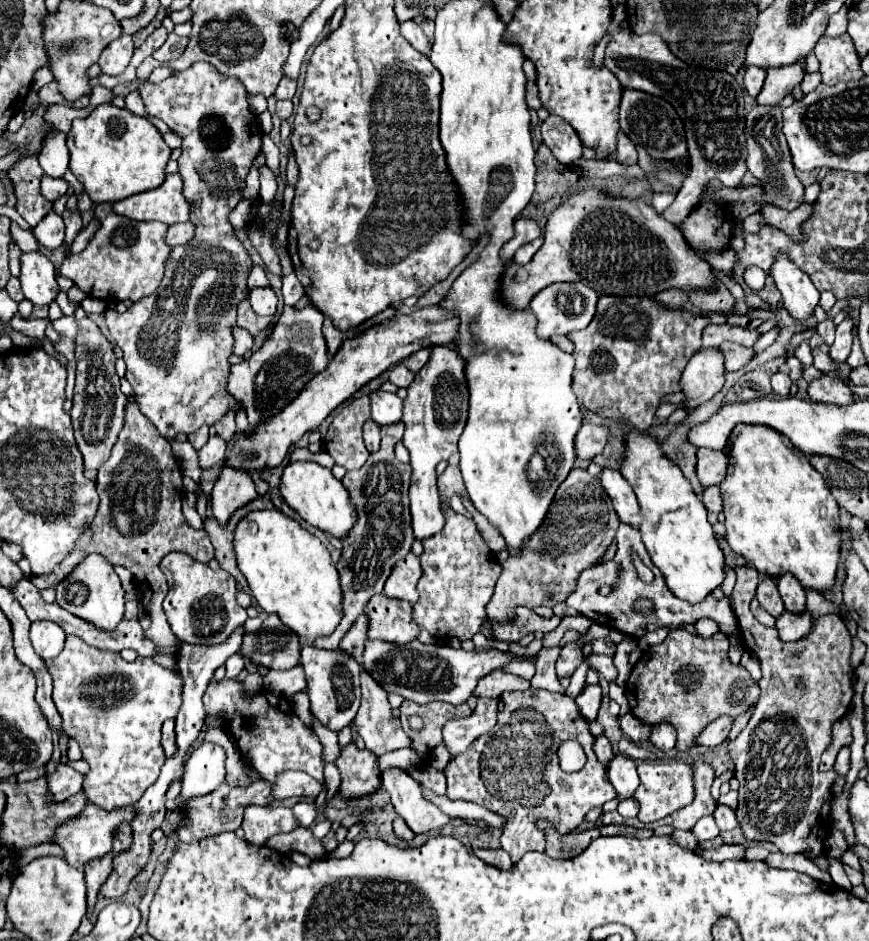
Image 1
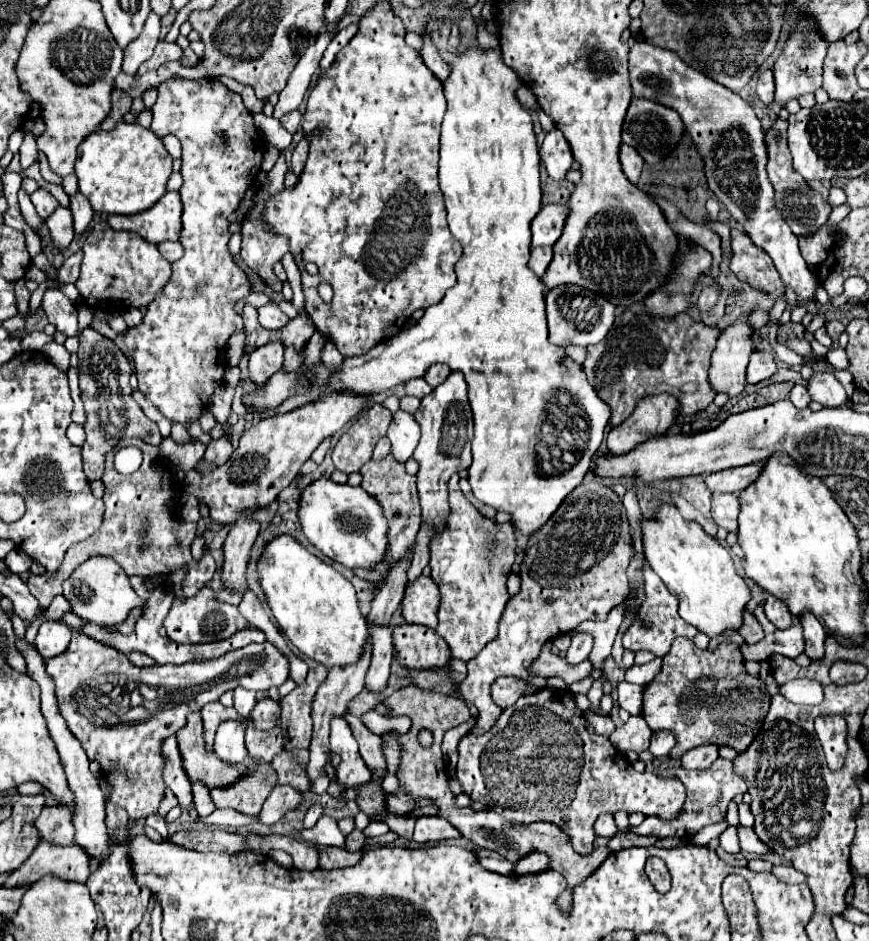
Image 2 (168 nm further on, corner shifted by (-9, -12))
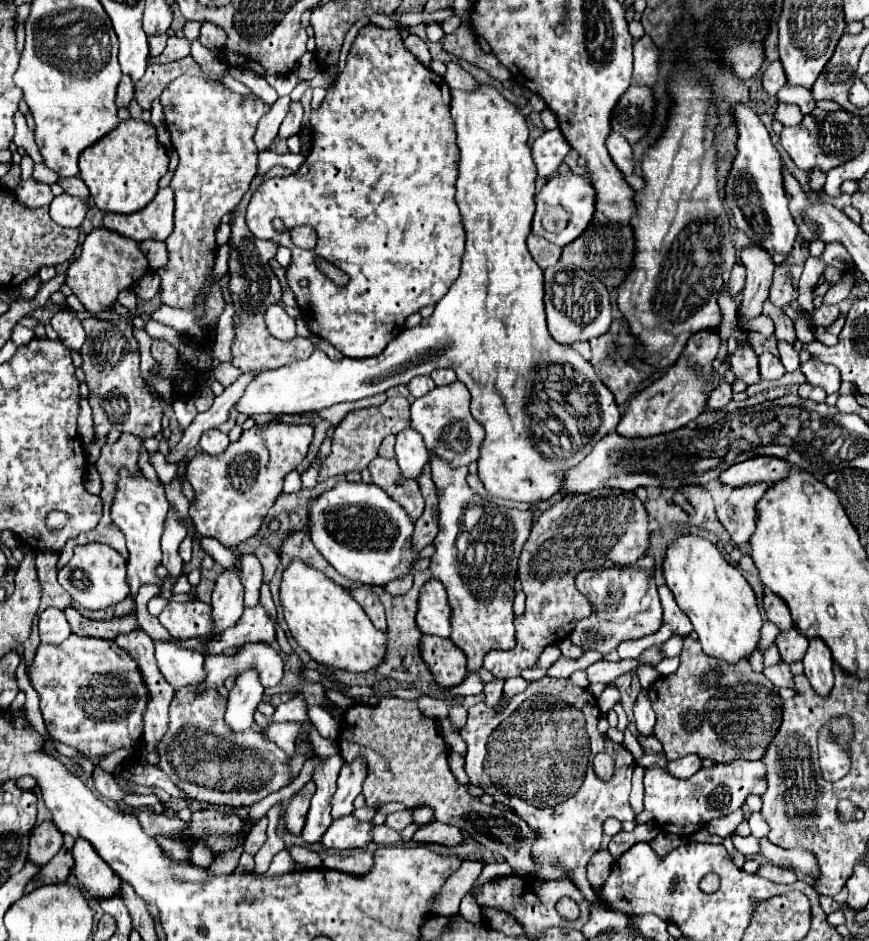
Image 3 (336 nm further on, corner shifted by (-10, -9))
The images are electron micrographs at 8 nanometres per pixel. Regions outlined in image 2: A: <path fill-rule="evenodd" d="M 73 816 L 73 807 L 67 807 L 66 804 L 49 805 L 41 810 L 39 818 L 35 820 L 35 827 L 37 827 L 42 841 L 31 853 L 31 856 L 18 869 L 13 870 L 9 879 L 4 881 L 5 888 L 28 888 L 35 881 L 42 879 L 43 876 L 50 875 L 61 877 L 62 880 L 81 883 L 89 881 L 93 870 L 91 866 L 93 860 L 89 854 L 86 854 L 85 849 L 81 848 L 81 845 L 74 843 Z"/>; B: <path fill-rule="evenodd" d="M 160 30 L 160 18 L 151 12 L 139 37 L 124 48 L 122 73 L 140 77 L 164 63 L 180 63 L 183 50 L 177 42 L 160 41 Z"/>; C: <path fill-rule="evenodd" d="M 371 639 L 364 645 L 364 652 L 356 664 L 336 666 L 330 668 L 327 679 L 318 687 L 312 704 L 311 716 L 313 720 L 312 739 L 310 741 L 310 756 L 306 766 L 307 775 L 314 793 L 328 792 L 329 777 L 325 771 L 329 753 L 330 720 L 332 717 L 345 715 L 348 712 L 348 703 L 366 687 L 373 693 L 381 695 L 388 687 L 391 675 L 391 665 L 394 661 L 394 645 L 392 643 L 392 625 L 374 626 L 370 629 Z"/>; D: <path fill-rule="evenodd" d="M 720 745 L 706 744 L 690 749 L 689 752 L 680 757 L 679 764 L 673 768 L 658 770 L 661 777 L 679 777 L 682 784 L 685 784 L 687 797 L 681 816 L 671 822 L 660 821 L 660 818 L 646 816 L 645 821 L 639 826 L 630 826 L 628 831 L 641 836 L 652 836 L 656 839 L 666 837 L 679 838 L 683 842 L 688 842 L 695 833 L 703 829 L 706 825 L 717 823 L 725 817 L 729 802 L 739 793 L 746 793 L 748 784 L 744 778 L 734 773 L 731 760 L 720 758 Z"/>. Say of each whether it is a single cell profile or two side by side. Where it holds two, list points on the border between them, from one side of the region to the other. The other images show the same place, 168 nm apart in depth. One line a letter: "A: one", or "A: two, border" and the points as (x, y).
A: two, border (42, 840), (48, 840), (55, 844), (73, 843)
B: two, border (159, 41), (156, 43), (150, 56), (138, 67), (135, 73), (136, 76)
C: two, border (371, 639), (371, 657), (364, 677), (365, 686)
D: two, border (719, 758), (716, 758), (704, 768), (685, 768), (678, 764)

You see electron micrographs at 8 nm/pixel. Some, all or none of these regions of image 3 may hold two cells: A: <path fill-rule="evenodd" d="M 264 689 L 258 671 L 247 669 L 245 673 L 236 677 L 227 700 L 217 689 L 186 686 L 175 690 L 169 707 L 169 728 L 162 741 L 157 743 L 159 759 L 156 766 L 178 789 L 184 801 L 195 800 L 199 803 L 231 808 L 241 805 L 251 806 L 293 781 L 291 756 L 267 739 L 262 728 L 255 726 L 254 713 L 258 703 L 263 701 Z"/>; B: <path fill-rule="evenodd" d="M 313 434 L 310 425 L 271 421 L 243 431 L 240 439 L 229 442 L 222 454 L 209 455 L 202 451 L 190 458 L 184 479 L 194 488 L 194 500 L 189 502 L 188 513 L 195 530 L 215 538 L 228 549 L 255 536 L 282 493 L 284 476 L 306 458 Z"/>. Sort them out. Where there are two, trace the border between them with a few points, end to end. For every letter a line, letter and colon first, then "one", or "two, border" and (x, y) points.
A: two, border (227, 700), (224, 720), (229, 727), (237, 731), (254, 726)
B: one

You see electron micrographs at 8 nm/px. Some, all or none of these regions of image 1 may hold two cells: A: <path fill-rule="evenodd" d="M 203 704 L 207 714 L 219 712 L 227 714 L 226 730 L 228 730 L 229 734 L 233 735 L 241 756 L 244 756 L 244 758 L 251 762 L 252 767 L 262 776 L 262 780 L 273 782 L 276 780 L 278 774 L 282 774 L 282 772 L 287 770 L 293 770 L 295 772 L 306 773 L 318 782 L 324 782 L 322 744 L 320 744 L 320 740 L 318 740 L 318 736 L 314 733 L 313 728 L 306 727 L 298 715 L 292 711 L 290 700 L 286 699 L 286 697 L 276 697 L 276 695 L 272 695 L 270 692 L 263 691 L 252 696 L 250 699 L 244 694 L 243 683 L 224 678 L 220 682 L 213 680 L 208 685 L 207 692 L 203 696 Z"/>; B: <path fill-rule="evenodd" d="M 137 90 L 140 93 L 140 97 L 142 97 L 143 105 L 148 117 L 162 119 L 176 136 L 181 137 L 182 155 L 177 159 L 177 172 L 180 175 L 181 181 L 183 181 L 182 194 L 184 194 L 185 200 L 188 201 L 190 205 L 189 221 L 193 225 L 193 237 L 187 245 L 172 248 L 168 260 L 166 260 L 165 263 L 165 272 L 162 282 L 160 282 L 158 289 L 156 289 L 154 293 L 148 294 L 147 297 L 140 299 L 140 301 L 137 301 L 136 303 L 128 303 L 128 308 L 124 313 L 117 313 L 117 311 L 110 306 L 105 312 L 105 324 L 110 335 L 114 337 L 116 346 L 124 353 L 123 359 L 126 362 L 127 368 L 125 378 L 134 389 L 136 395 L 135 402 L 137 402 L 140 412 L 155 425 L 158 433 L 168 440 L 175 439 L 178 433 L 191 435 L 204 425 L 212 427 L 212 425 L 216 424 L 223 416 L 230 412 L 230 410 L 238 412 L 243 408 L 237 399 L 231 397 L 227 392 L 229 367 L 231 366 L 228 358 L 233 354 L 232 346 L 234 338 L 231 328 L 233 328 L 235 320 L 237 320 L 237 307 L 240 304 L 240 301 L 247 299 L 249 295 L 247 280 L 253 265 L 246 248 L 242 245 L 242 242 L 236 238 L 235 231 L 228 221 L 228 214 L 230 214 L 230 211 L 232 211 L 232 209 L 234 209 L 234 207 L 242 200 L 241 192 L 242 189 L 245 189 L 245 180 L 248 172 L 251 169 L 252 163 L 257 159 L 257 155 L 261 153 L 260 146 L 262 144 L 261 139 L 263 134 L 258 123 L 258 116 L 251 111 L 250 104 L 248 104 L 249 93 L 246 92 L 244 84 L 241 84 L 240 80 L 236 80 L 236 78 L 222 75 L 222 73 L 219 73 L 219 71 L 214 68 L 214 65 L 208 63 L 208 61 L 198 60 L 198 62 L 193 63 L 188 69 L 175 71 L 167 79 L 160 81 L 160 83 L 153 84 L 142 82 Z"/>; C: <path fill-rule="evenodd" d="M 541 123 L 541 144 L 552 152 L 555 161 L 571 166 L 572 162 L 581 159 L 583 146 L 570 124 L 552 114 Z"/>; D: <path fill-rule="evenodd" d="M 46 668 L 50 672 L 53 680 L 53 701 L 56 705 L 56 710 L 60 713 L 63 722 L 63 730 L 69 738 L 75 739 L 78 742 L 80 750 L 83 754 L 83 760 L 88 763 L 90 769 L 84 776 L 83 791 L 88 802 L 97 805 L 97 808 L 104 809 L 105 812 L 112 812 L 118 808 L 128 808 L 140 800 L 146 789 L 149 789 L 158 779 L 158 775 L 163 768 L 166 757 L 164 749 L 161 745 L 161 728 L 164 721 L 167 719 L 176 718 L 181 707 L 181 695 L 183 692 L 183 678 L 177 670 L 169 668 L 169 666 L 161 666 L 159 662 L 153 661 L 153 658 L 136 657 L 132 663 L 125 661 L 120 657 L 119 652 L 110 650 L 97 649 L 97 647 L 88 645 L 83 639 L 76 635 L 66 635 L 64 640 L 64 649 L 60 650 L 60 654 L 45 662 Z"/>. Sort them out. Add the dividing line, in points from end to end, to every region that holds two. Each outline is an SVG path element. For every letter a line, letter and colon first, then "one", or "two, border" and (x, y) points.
A: one
B: one
C: one
D: one

